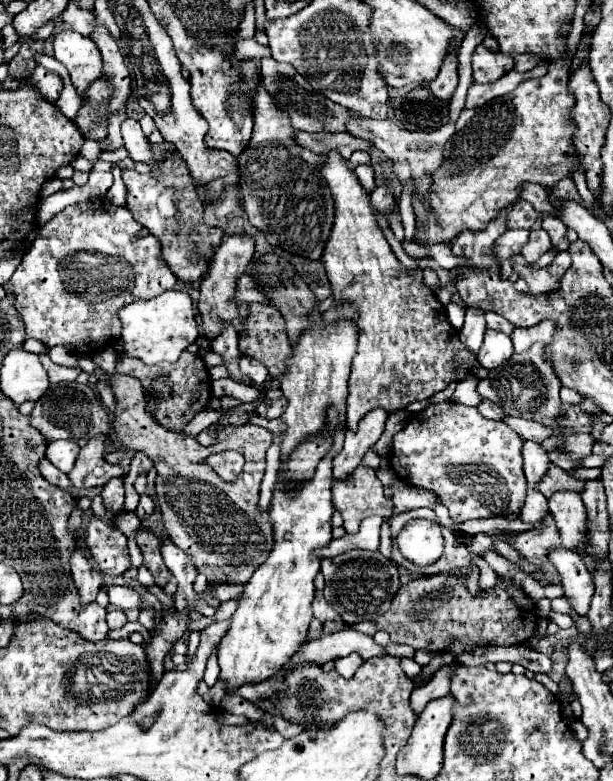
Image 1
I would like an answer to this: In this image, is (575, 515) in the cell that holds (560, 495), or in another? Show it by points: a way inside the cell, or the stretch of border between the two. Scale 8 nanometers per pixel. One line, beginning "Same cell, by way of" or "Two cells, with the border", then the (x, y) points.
Same cell, by way of (573, 511)

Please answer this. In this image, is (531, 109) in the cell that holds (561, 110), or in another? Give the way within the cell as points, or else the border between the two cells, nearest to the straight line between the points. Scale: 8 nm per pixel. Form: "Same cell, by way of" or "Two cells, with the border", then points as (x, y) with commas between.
Same cell, by way of (547, 120)

